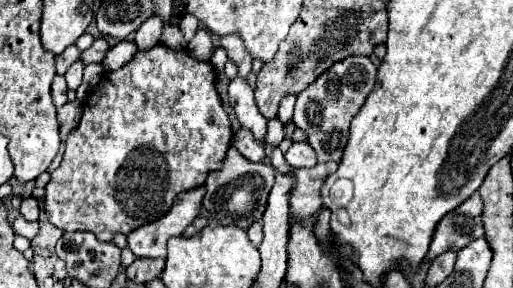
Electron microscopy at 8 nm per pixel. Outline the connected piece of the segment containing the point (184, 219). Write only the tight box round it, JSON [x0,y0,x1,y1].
[128,187,204,257]

